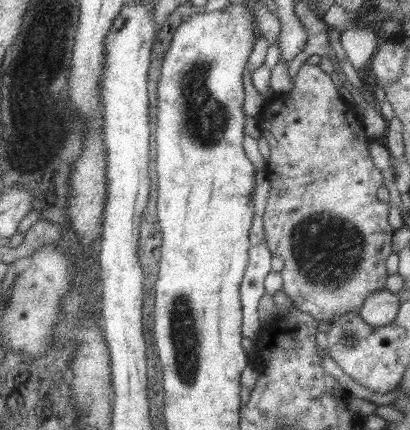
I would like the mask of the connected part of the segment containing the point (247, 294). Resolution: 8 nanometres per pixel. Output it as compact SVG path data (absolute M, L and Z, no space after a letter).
M266 241L252 246L239 288L243 312L242 336L253 340L256 340L262 329L258 307L265 293L265 278L270 274L272 257Z

